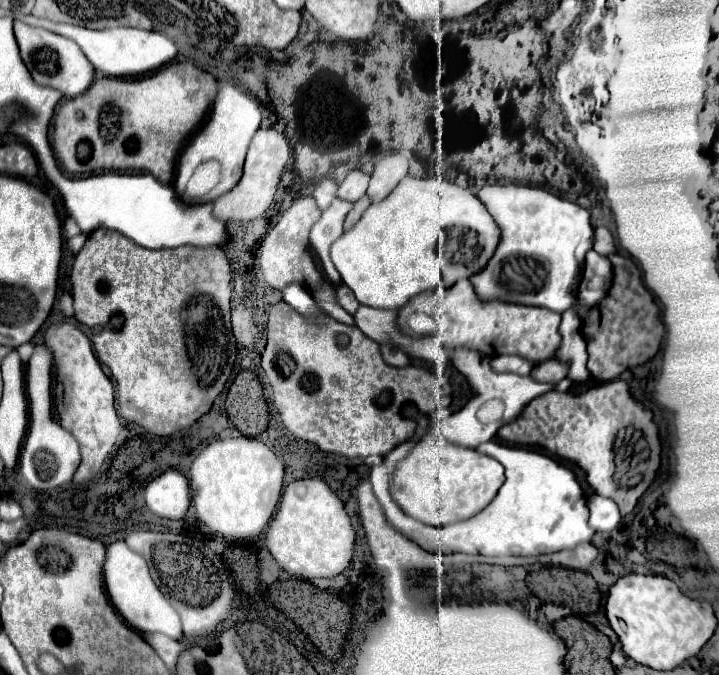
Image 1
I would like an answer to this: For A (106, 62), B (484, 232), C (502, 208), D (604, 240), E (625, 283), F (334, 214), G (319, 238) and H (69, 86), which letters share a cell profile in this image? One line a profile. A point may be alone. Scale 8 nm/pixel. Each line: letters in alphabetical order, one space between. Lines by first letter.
A
B
C
D
E
F G
H

